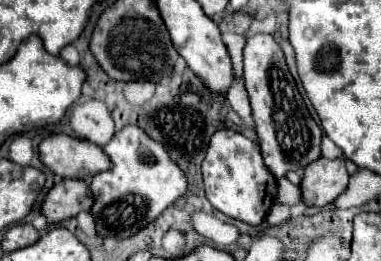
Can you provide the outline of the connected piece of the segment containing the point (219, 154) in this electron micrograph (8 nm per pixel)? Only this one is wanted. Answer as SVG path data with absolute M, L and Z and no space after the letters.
M217 130L211 136L201 170L209 202L219 212L251 226L261 224L277 200L277 178L267 170L261 148L235 130Z

